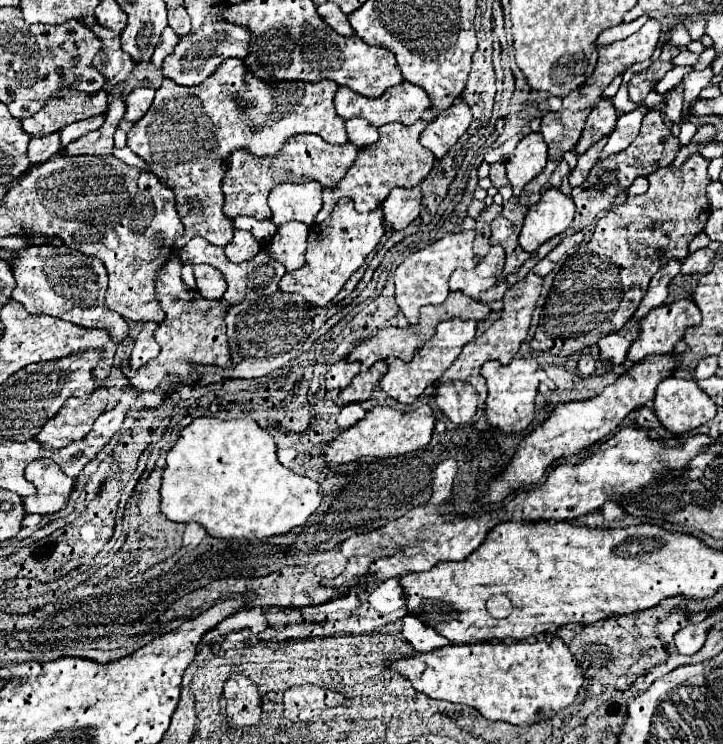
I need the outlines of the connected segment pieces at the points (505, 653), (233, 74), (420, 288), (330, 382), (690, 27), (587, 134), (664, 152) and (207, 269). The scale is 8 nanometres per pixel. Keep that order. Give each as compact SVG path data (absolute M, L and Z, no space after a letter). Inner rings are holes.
M553 636L551 640L541 638L535 644L525 640L515 640L511 644L447 644L425 654L395 660L391 662L391 668L401 672L429 698L467 704L479 710L487 720L503 720L521 726L551 718L555 712L569 706L583 684L583 672L559 636Z
M241 58L225 60L213 76L209 76L205 82L193 88L173 84L173 80L165 78L161 88L155 94L155 100L149 112L129 130L127 146L151 166L151 172L155 172L169 188L173 188L175 196L203 196L203 210L179 208L185 234L179 240L175 240L173 246L181 248L193 236L203 236L215 246L225 246L233 238L233 226L221 210L223 206L221 180L227 172L227 156L231 156L235 150L243 148L247 152L253 152L253 156L273 156L283 148L283 144L291 136L305 134L305 132L317 134L331 144L347 142L345 120L337 116L333 106L333 96L337 88L339 86L333 84L331 80L321 80L317 84L293 82L293 80L265 84L265 80L257 80L253 72L245 68L245 62Z
M473 230L445 234L441 240L429 244L423 250L413 252L397 266L397 270L395 270L395 300L401 308L401 312L405 314L405 318L409 320L409 324L417 322L421 306L427 306L427 304L437 306L437 304L445 302L445 298L449 294L447 280L455 268L465 268L465 270L475 268L473 238L475 238Z
M347 360L335 362L327 372L327 390L347 388L351 384L353 376L359 372L359 368L361 368L359 362L347 362Z
M694 16L691 18L686 18L688 21L686 28L692 40L701 41L702 36L705 34L705 19Z
M601 98L597 102L597 106L591 110L589 118L585 120L585 128L583 134L577 142L577 150L585 152L589 148L589 144L593 144L595 140L599 140L605 134L611 134L615 124L617 124L617 110L611 102L611 98Z
M649 110L647 114L645 114L645 118L643 118L643 124L641 124L641 130L639 130L639 136L633 140L633 144L629 146L629 148L625 148L623 152L617 152L617 154L613 154L613 156L609 156L609 158L603 158L603 160L599 160L593 168L591 168L591 172L589 172L589 176L587 176L587 180L585 180L585 184L581 184L581 186L575 186L573 190L571 190L571 198L573 198L573 202L575 202L575 218L573 218L573 222L571 222L571 226L563 232L563 234L559 234L559 236L555 236L555 238L551 238L551 240L547 240L515 274L511 274L511 276L507 276L507 282L503 282L505 286L503 286L503 290L499 290L499 292L495 292L495 286L491 288L491 290L487 290L487 292L483 292L483 294L479 294L479 298L477 300L485 300L489 306L491 306L491 310L501 310L501 302L499 302L499 298L503 296L503 292L505 292L505 288L509 286L509 284L515 284L515 282L519 282L521 278L525 278L525 274L543 258L543 256L547 256L565 236L569 236L569 234L575 234L575 232L579 232L579 230L583 230L585 226L589 226L593 220L595 220L595 216L597 214L601 214L601 212L605 212L605 210L609 210L609 206L615 202L615 198L621 194L621 192L625 192L631 184L633 184L633 180L635 178L639 178L639 176L649 176L653 170L657 170L657 168L663 168L663 166L669 166L673 160L675 160L675 154L681 150L681 144L679 144L679 138L675 138L673 134L671 134L671 128L665 124L665 118L663 118L663 114L659 112L659 110Z
M208 264L195 265L196 287L203 298L221 298L225 292L225 280L219 270Z

